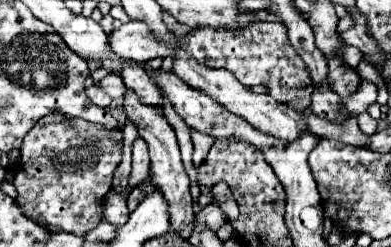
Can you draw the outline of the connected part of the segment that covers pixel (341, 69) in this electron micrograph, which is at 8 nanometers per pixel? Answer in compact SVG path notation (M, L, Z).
M331 59L329 61L329 85L337 95L349 97L359 89L359 75L343 59Z

